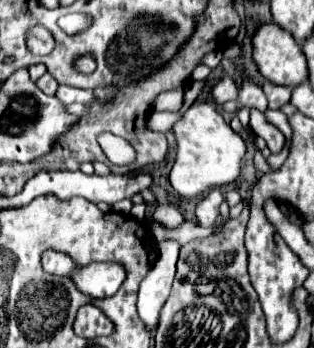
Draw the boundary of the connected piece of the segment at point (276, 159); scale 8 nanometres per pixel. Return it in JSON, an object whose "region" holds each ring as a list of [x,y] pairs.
{"region":[[[285,144],[283,149],[279,151],[279,153],[271,154],[267,158],[267,162],[269,163],[272,171],[276,171],[277,169],[279,169],[279,167],[281,167],[281,165],[283,165],[283,161],[285,161],[285,159],[287,159],[289,155],[288,153],[289,153],[289,148],[288,145]]]}

